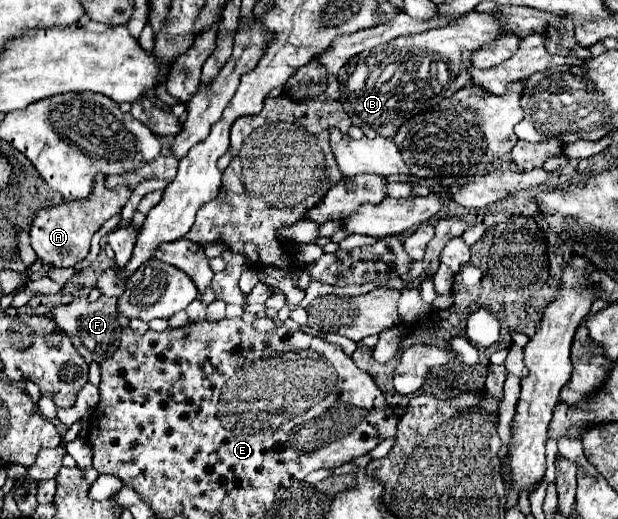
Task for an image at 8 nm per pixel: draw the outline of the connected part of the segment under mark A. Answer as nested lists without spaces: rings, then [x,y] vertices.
[[[104,177],[94,179],[94,189],[90,191],[90,197],[78,199],[78,201],[64,201],[54,207],[46,207],[36,213],[32,227],[30,227],[30,243],[36,251],[38,261],[52,267],[74,267],[78,261],[82,261],[88,255],[90,249],[90,237],[116,213],[122,211],[126,201],[130,199],[132,189],[118,185],[114,189],[104,187]]]

